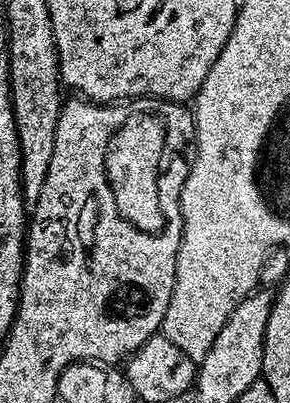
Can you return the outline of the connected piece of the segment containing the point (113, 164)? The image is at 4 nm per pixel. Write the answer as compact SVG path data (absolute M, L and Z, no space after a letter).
M130 116L108 143L105 173L121 216L143 232L158 234L166 223L166 214L155 205L153 179L159 171L167 141L166 126L160 118Z

